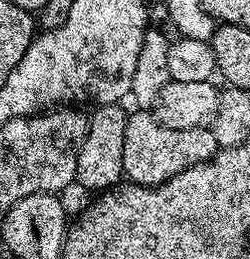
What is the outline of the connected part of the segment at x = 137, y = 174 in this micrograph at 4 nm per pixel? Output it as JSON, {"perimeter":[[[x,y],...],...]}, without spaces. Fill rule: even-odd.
{"perimeter":[[[145,109],[134,110],[127,118],[127,133],[123,133],[124,178],[144,187],[158,187],[163,181],[191,169],[191,165],[205,163],[217,154],[219,148],[215,133],[202,125],[191,129],[167,129],[156,114]]]}

